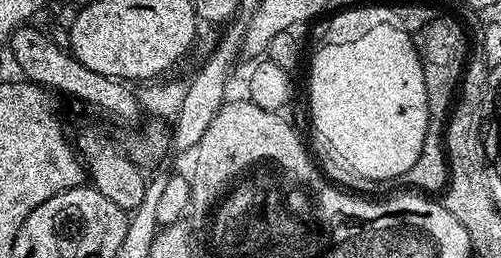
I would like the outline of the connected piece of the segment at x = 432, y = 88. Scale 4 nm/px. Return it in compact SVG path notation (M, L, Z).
M440 16L437 20L428 20L417 27L414 32L416 49L422 62L422 78L426 82L426 102L428 103L428 129L422 142L422 154L418 154L418 162L406 170L402 177L412 190L424 194L440 194L450 183L448 170L448 153L446 151L446 121L458 92L458 85L464 75L464 69L470 59L468 52L468 36L464 28L456 20L448 16Z

